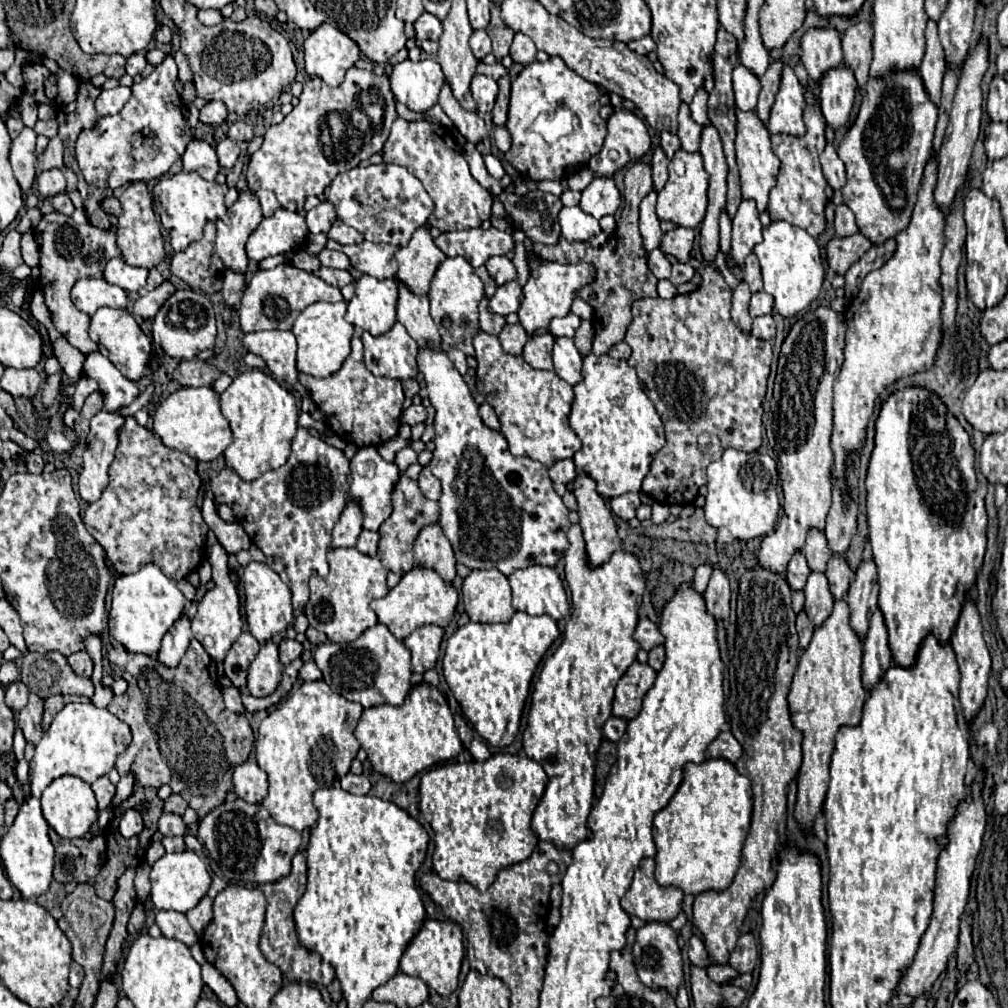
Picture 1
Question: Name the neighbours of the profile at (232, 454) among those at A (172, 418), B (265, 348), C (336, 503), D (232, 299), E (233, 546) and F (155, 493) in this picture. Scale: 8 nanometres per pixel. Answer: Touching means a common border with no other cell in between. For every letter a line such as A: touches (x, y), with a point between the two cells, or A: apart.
A: touches (228, 422)
B: touches (274, 377)
C: touches (267, 470)
D: apart
E: apart
F: apart

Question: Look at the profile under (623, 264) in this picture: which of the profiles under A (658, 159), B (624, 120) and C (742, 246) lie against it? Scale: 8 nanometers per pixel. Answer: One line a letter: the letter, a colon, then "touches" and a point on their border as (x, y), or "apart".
A: touches (651, 175)
B: touches (634, 161)
C: apart

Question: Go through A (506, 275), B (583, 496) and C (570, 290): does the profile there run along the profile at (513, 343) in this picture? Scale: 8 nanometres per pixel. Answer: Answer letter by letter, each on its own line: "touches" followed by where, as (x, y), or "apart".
A: apart
B: apart
C: touches (523, 328)

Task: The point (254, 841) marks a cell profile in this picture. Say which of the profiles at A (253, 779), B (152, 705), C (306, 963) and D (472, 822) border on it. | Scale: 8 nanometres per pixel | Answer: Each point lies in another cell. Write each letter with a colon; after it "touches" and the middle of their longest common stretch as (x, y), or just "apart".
A: touches (248, 801)
B: touches (212, 809)
C: touches (281, 876)
D: apart

